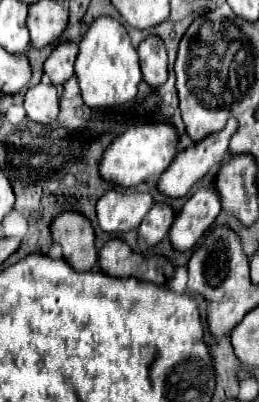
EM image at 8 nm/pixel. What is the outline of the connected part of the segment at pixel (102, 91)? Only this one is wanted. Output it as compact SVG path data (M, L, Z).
M101 16L93 20L83 40L79 42L75 76L81 86L81 96L85 104L91 108L113 108L137 96L137 86L143 80L139 68L139 56L121 22L117 22L111 16Z

